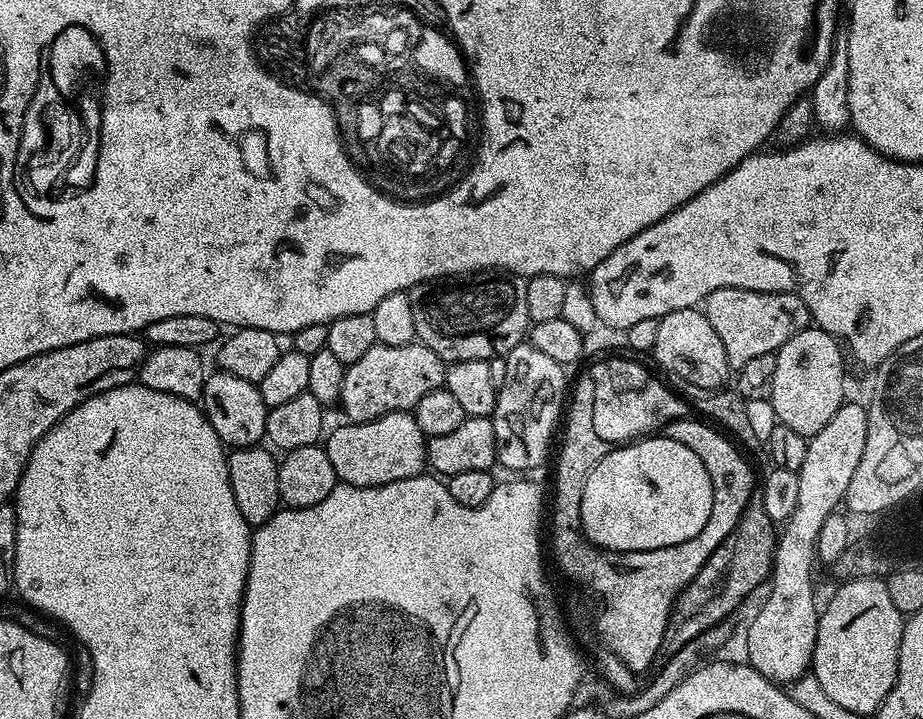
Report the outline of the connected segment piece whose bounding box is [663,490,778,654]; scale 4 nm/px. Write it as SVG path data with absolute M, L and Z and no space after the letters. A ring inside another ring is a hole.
M753 491L746 510L742 510L742 518L733 532L724 539L724 544L714 557L714 564L724 571L724 585L720 592L700 592L699 583L693 582L680 591L680 596L672 605L672 616L664 631L663 651L671 654L682 650L686 642L698 638L706 630L723 624L728 615L759 586L767 581L772 574L772 563L776 557L778 539L777 525L772 523L770 514L766 514L762 494Z

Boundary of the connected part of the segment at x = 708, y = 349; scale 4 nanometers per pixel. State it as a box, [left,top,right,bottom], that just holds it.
[651,307,730,389]

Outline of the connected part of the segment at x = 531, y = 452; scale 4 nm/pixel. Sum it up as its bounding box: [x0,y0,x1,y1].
[490,342,568,470]

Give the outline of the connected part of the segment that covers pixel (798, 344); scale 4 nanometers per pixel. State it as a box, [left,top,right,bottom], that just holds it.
[770,326,846,438]

